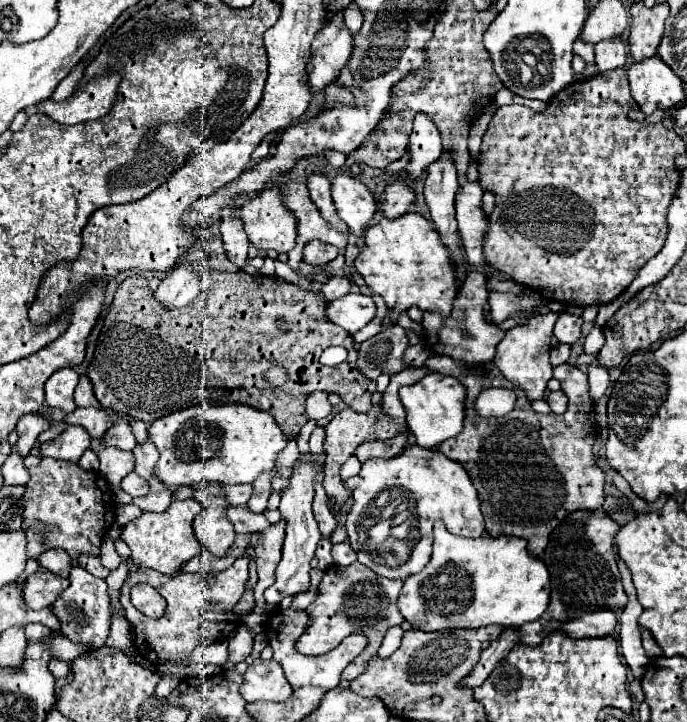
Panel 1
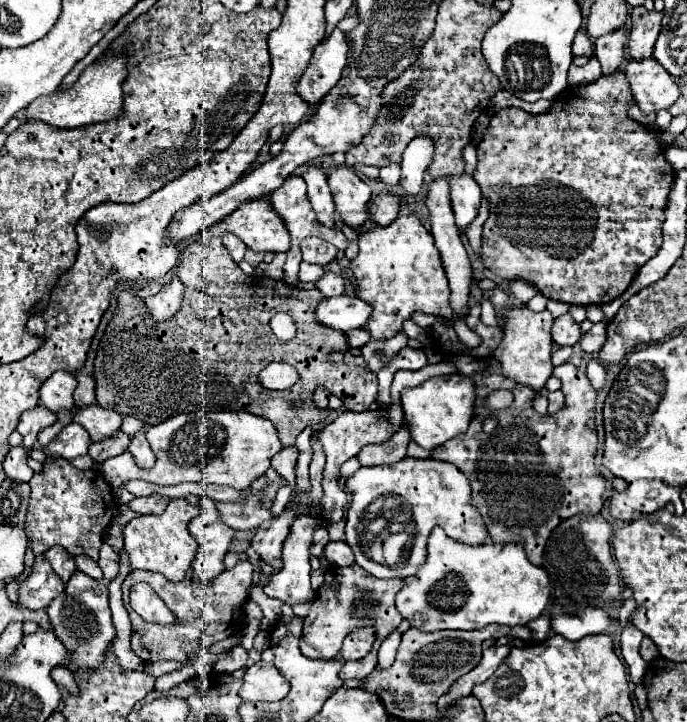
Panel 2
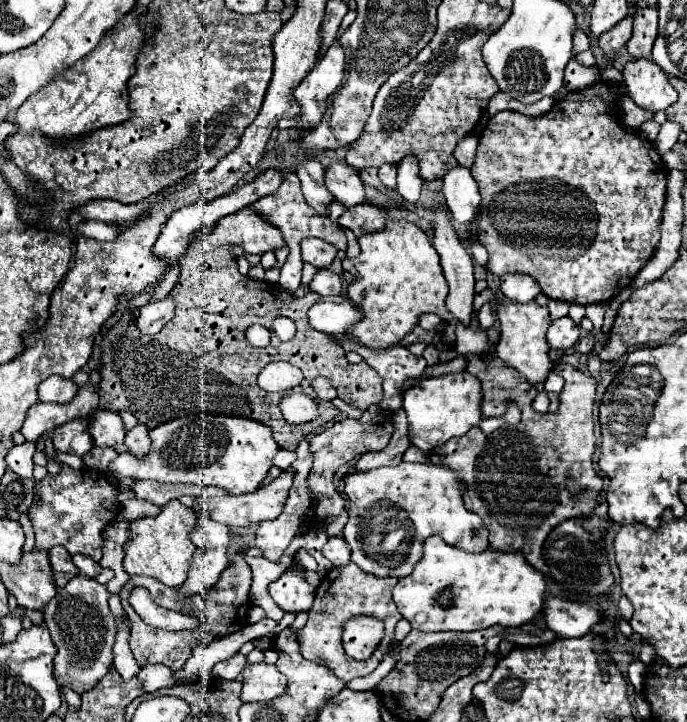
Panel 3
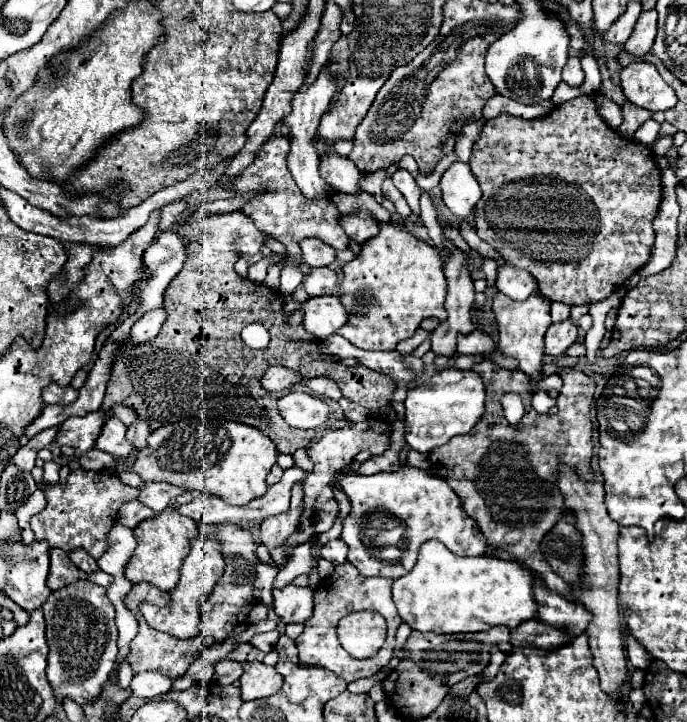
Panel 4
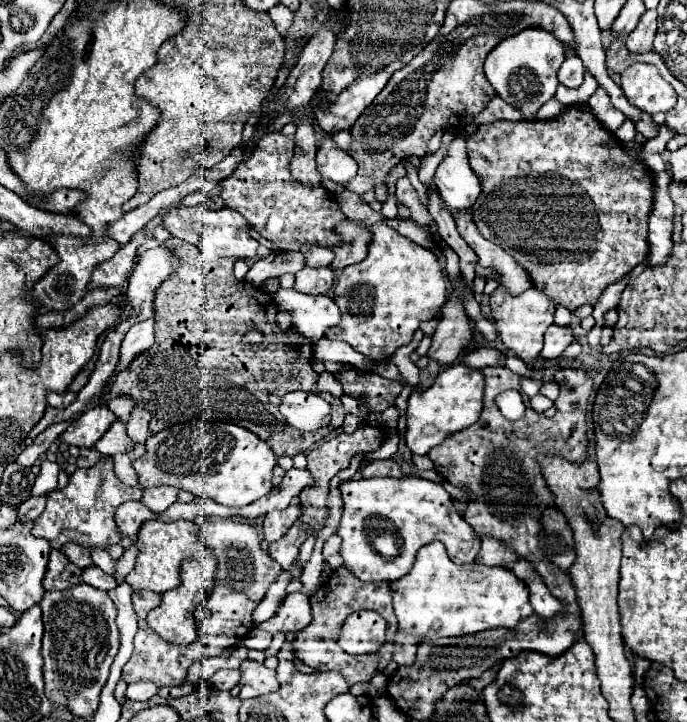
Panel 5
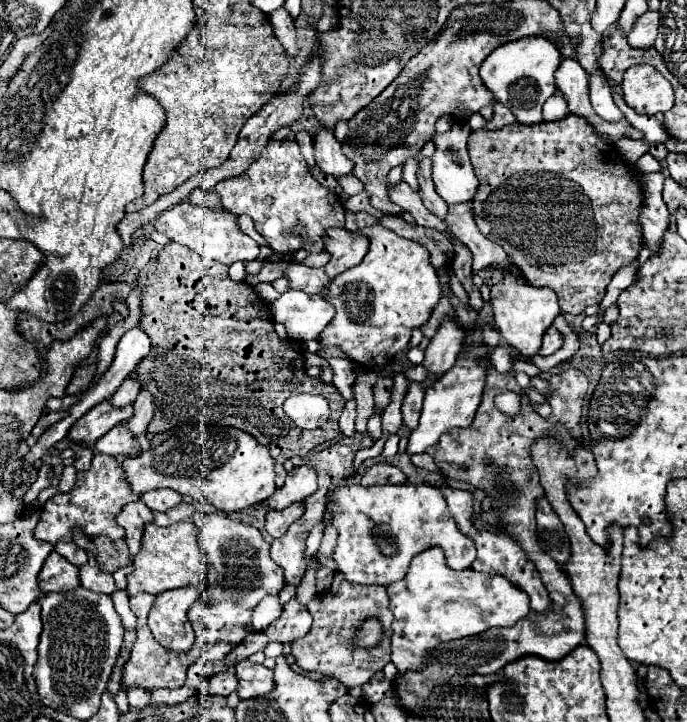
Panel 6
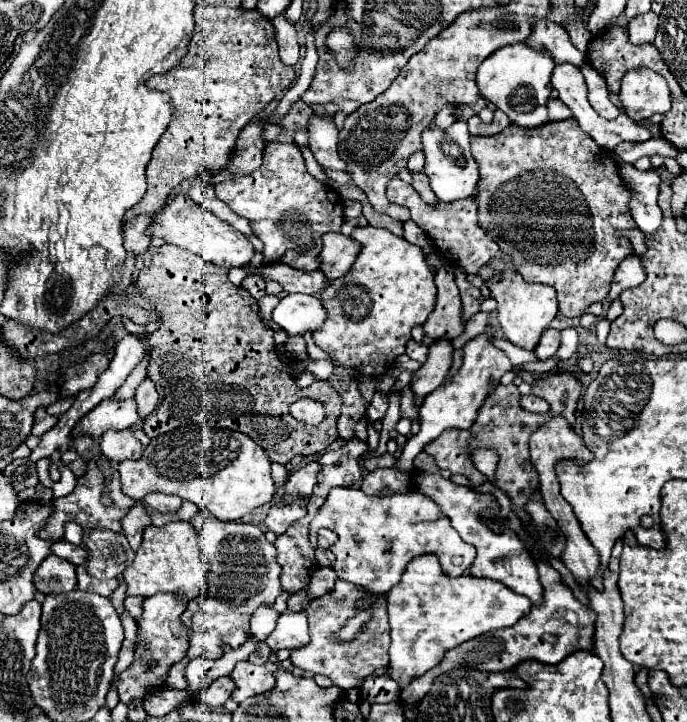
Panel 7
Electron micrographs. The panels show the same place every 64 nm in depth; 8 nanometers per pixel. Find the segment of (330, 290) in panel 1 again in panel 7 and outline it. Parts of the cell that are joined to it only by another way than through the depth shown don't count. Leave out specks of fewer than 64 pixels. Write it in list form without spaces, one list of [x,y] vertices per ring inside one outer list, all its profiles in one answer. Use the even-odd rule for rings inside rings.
[[[282,262],[276,264],[262,264],[256,268],[256,274],[260,274],[266,282],[274,280],[278,282],[284,292],[292,294],[292,292],[302,292],[302,294],[318,294],[322,292],[322,288],[326,286],[326,278],[320,270],[312,270],[312,272],[302,272],[302,270],[294,270]]]

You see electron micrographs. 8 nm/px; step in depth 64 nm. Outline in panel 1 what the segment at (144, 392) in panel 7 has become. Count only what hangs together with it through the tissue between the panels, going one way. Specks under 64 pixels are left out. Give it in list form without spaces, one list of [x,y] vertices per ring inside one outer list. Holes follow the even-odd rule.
[[[146,440],[144,444],[136,444],[132,452],[136,456],[136,470],[154,470],[158,462],[158,450],[150,440]]]

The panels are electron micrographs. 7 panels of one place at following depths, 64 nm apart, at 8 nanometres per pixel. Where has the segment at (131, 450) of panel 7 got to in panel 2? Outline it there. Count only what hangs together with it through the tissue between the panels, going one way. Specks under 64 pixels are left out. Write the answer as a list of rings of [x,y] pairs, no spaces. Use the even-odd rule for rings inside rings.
[[[98,404],[78,410],[72,416],[72,420],[82,424],[88,430],[92,442],[100,442],[100,440],[110,438],[112,434],[116,434],[120,430],[120,424],[122,424],[122,416],[118,412],[104,410]]]

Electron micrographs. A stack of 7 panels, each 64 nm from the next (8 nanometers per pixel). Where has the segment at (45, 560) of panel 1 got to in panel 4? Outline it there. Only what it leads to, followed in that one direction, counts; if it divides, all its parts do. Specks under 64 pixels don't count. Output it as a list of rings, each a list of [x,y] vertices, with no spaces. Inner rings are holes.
[[[60,548],[50,550],[50,576],[48,576],[48,588],[58,590],[64,588],[80,578],[80,570],[70,562],[68,554]]]

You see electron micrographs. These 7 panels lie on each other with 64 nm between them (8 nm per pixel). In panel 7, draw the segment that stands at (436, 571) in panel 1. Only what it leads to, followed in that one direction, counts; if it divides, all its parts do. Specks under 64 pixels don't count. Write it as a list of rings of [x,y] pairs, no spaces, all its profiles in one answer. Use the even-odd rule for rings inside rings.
[[[416,556],[404,570],[402,580],[388,594],[388,618],[392,628],[392,644],[390,644],[390,678],[406,688],[412,678],[426,674],[430,668],[442,662],[442,654],[468,642],[476,636],[482,636],[490,630],[514,626],[522,616],[526,616],[532,608],[532,602],[526,596],[520,596],[506,588],[496,580],[472,578],[468,574],[458,578],[448,578],[442,574],[436,556]]]

